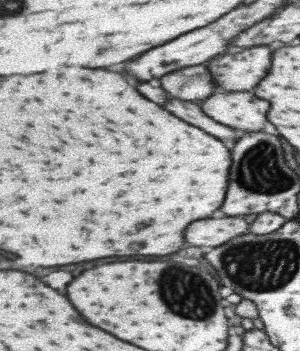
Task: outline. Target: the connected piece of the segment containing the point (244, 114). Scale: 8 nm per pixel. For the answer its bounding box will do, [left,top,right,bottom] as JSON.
[202,91,271,134]

